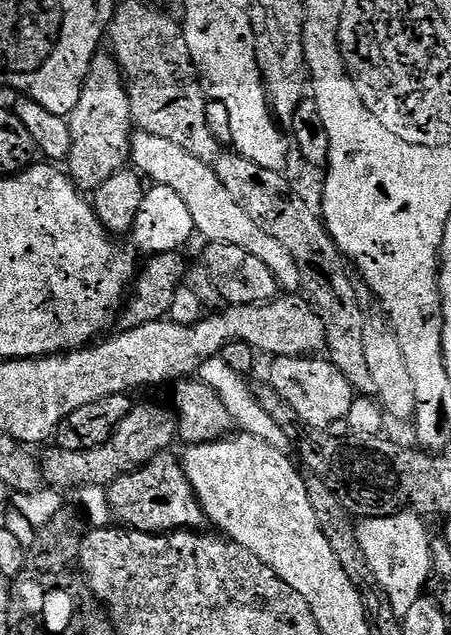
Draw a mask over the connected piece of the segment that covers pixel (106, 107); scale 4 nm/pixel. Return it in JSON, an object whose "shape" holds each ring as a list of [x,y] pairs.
{"shape":[[[100,51],[91,61],[87,78],[69,118],[71,146],[65,172],[81,191],[94,191],[128,164],[131,156],[133,122],[123,72],[110,52]]]}

